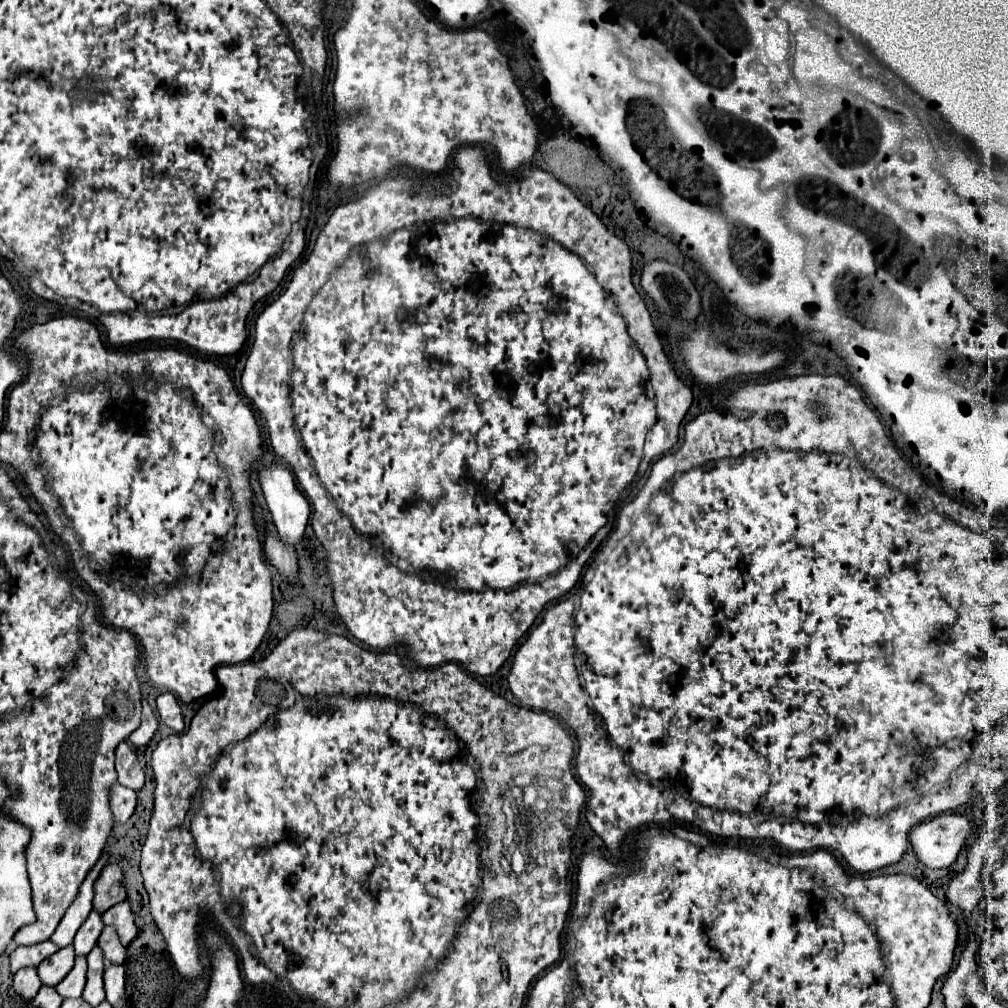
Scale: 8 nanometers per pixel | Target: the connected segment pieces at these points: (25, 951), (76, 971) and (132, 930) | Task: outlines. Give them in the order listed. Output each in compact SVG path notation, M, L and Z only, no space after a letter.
M52 940L34 944L34 946L18 946L10 954L10 968L12 972L18 972L20 968L26 968L26 966L38 966L44 958L52 956L54 952L58 952L58 946Z
M76 956L76 964L68 976L56 984L56 990L62 998L78 998L82 996L86 984L86 956Z
M128 900L112 906L110 910L106 910L102 914L102 920L104 924L110 924L110 926L116 926L118 930L118 936L120 936L120 942L124 946L130 944L130 940L134 940L134 936L138 934L138 928L134 924L134 914L132 914L132 906Z

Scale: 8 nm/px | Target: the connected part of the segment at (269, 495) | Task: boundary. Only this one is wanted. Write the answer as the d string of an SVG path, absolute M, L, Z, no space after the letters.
M270 462L258 472L258 480L272 512L274 526L284 542L300 542L310 516L310 504L298 490L292 472L280 462Z

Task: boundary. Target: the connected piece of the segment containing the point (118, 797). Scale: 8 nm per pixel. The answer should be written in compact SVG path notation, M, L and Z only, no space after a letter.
M114 784L110 788L110 810L114 814L114 822L126 822L136 808L136 792Z

